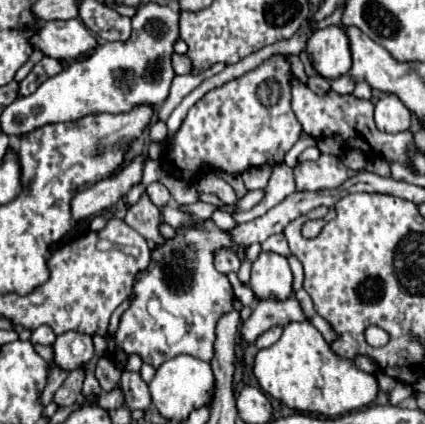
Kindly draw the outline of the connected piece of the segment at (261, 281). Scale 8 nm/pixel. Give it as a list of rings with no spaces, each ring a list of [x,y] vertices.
[[[262,252],[252,264],[250,288],[258,300],[288,300],[292,296],[292,270],[284,256]]]

